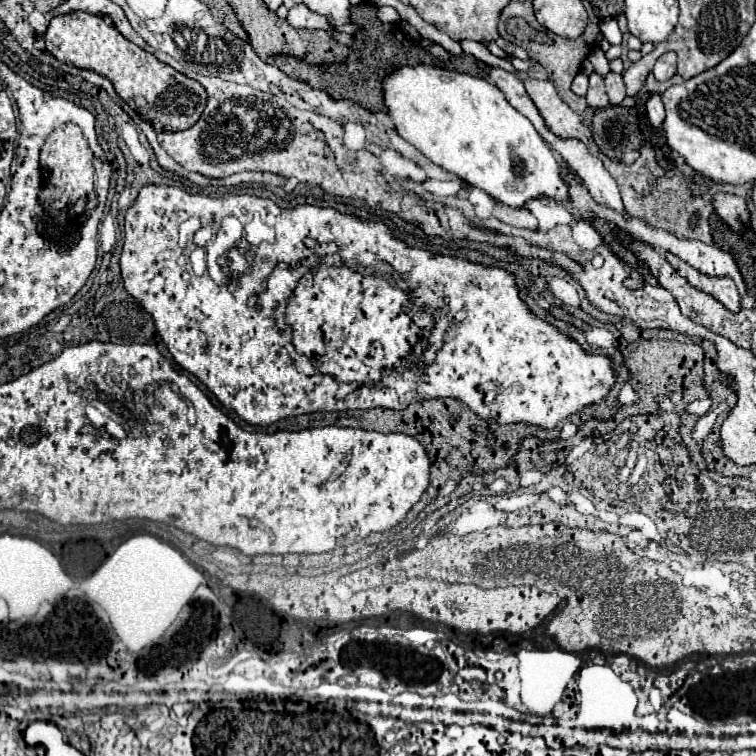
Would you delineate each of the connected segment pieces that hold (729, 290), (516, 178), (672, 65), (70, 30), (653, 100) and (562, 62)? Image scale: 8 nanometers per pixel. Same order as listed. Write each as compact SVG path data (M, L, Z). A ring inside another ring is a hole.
M666 253L666 261L696 289L710 293L712 297L716 297L728 311L738 313L740 311L740 296L734 281L730 277L708 277L700 271L696 271L694 267L690 267L688 263L684 263L682 259L678 259L672 253Z
M402 67L384 79L384 101L400 137L412 143L424 157L444 171L456 173L460 179L486 191L496 201L514 209L520 209L530 199L538 197L568 201L568 185L564 185L564 179L560 177L558 159L548 143L538 135L534 125L506 101L502 91L486 79L442 67Z
M666 51L654 65L652 75L658 81L668 81L672 75L676 73L676 53L674 51Z
M72 11L58 15L50 21L46 33L46 51L58 61L74 65L78 69L90 69L108 77L116 93L156 131L182 131L190 129L202 115L206 107L206 89L172 69L170 65L160 63L152 53L142 51L120 35L110 17L90 15L84 11Z
M652 93L652 97L646 101L646 117L652 127L660 127L664 121L664 105L660 99L660 93Z
M586 3L586 9L588 9L588 25L586 25L586 31L584 31L578 39L558 37L558 43L554 43L554 45L542 45L542 43L528 43L528 45L526 45L528 57L530 57L532 61L540 63L540 65L546 69L550 81L554 83L554 87L556 87L556 91L558 91L558 97L560 97L570 109L574 109L576 113L582 113L588 105L586 105L586 99L584 99L584 97L578 97L576 93L572 93L570 83L572 83L572 79L580 73L580 63L582 63L582 59L586 59L586 57L590 55L592 47L596 45L596 35L598 35L598 17L594 15L594 11L592 11L592 7L590 7L588 3Z

